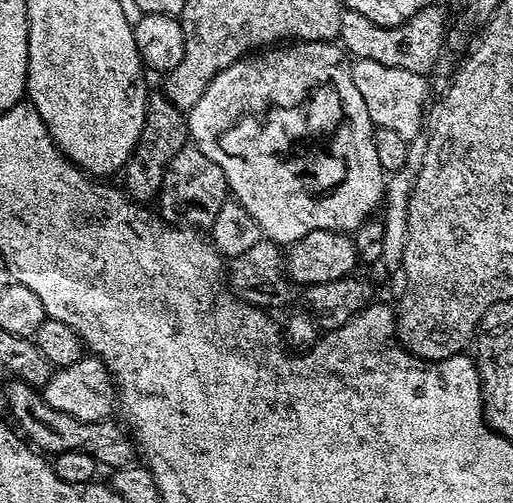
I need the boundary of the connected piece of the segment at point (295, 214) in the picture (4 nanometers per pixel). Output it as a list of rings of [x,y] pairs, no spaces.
[[[300,42],[283,45],[281,48],[266,48],[253,56],[234,62],[224,72],[220,72],[208,84],[204,96],[188,112],[188,138],[198,147],[212,164],[216,164],[224,172],[229,193],[256,220],[263,235],[271,242],[293,244],[300,241],[308,232],[320,230],[350,234],[369,221],[373,214],[383,205],[386,192],[385,175],[380,168],[374,143],[375,125],[368,116],[368,108],[364,108],[364,99],[360,96],[356,84],[352,80],[351,63],[341,45],[329,42]]]

